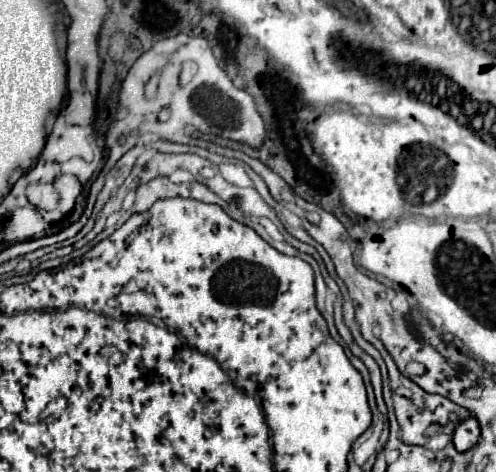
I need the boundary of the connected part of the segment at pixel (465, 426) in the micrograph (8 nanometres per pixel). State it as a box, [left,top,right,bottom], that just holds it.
[452,416,480,452]

